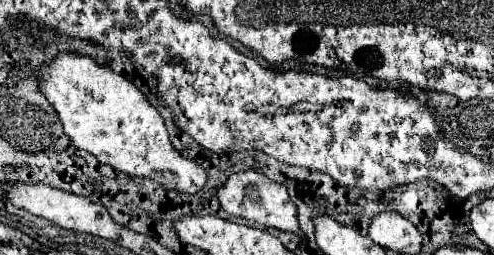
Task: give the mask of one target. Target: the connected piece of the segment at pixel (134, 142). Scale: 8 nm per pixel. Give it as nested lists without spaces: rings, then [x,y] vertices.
[[[59,53],[49,65],[41,67],[39,73],[43,77],[39,83],[41,91],[49,99],[49,103],[55,107],[55,111],[59,113],[65,133],[71,137],[77,149],[93,153],[101,163],[107,163],[117,171],[123,171],[133,177],[157,181],[165,189],[175,189],[179,193],[193,195],[205,187],[207,171],[199,163],[181,155],[173,147],[161,115],[127,77],[117,75],[109,67],[97,65],[93,59],[79,55],[79,53]]]

